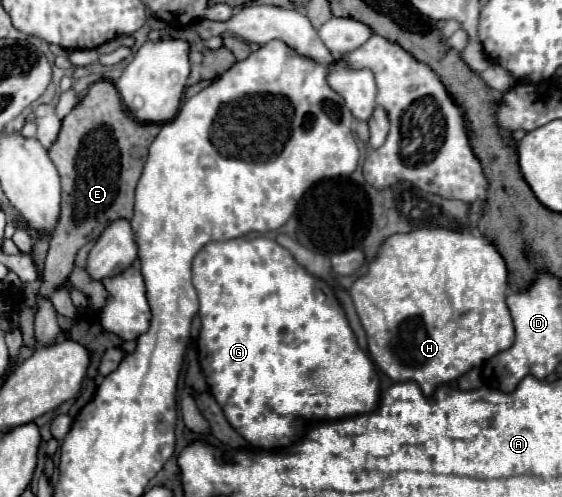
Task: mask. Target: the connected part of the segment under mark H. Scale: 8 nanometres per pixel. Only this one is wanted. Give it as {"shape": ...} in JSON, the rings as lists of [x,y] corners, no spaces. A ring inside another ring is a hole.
{"shape":[[[466,225],[424,227],[410,233],[390,235],[374,261],[368,263],[366,275],[350,287],[356,313],[368,337],[368,351],[380,371],[394,381],[414,381],[426,397],[446,383],[456,381],[488,357],[512,347],[514,325],[506,307],[508,271],[496,245],[486,237],[476,237]]]}

